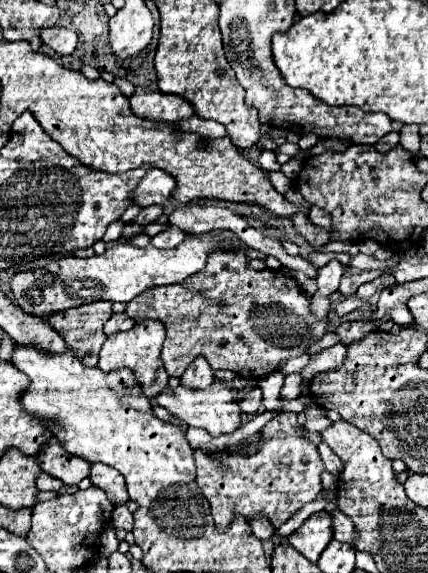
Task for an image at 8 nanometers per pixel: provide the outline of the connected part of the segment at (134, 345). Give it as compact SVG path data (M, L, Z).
M144 320L130 328L128 332L116 332L108 336L100 350L100 362L98 368L104 372L116 370L116 368L132 368L136 374L136 380L144 388L144 394L148 398L154 398L168 386L168 374L164 372L164 364L160 360L160 348L164 344L164 324L160 320Z

